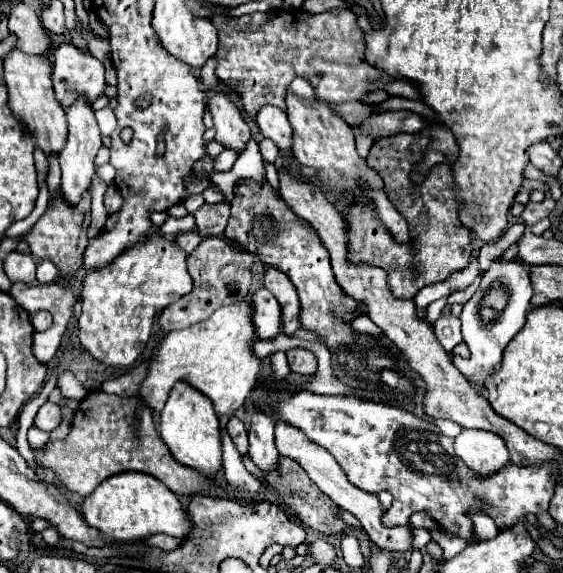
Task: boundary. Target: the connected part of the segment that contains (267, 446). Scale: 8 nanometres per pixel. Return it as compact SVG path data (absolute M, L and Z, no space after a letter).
M262 411L254 413L252 425L248 431L248 439L250 439L248 455L252 457L252 461L262 471L274 469L278 463L278 449L274 443L274 421L272 421L272 417L268 417Z

